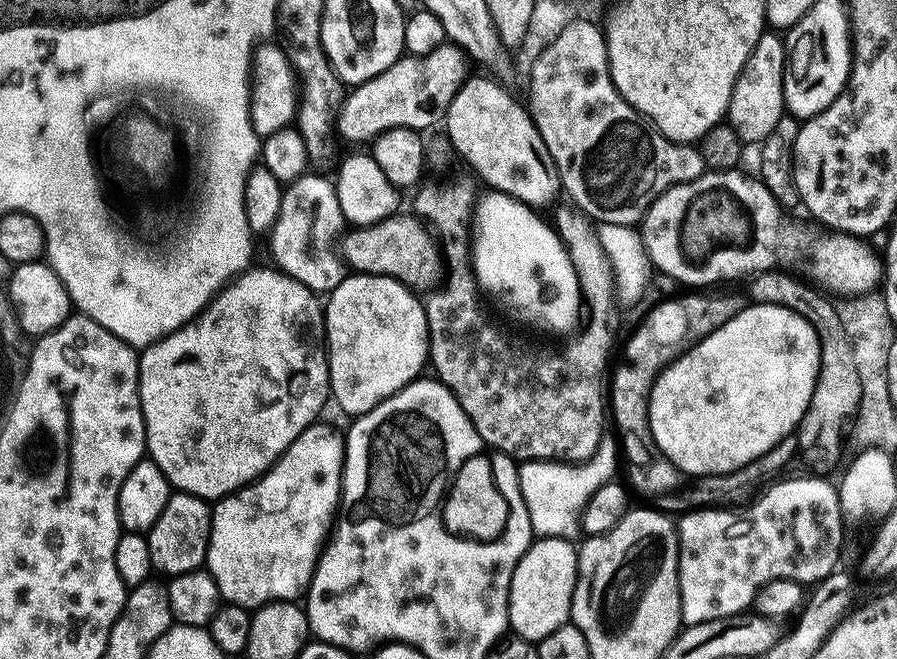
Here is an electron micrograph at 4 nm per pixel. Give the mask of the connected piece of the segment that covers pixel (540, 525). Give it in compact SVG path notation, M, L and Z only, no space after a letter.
M606 434L591 459L578 464L567 462L545 462L526 460L519 465L522 498L530 514L533 533L537 537L559 536L562 540L572 540L581 535L580 515L584 513L586 502L602 485L609 483L618 464L618 440L615 435Z

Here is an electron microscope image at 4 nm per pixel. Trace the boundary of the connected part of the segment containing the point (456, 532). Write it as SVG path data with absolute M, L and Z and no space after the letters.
M479 453L456 465L456 472L444 480L444 492L440 492L440 510L440 528L444 528L444 536L460 540L460 544L476 544L476 548L484 548L484 544L504 540L508 520L512 520L512 504L508 504L508 496L504 496L491 455Z

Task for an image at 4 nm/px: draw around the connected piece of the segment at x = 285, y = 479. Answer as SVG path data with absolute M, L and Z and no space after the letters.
M317 422L307 428L304 433L292 445L276 459L276 463L260 477L254 480L240 491L224 496L221 500L211 505L212 529L210 530L210 542L208 543L208 558L206 571L214 578L214 582L220 591L221 601L237 604L249 610L261 608L263 604L272 604L276 600L291 600L303 597L312 582L312 575L316 569L316 562L320 559L321 551L330 535L330 529L338 515L340 505L340 479L344 473L344 436L336 433L332 428L323 428L323 423Z

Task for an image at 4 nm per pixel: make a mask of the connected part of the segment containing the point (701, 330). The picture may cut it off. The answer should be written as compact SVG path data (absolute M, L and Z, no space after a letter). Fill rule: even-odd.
M692 290L689 296L672 296L656 304L644 316L636 333L624 344L622 355L627 360L664 360L671 364L676 357L692 347L696 341L710 335L718 326L730 322L746 306L740 296L703 296L703 291Z

